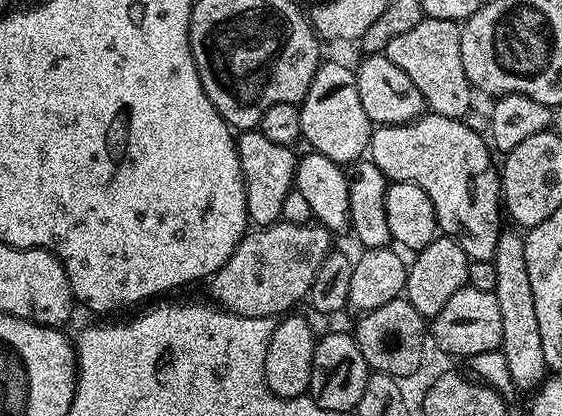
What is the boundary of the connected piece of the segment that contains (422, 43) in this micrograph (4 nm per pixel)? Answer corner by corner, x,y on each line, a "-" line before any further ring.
425,17
413,29
393,37
385,54
397,69
409,76
413,85
417,85
430,114
464,120
473,108
473,88
461,61
461,27
456,20

